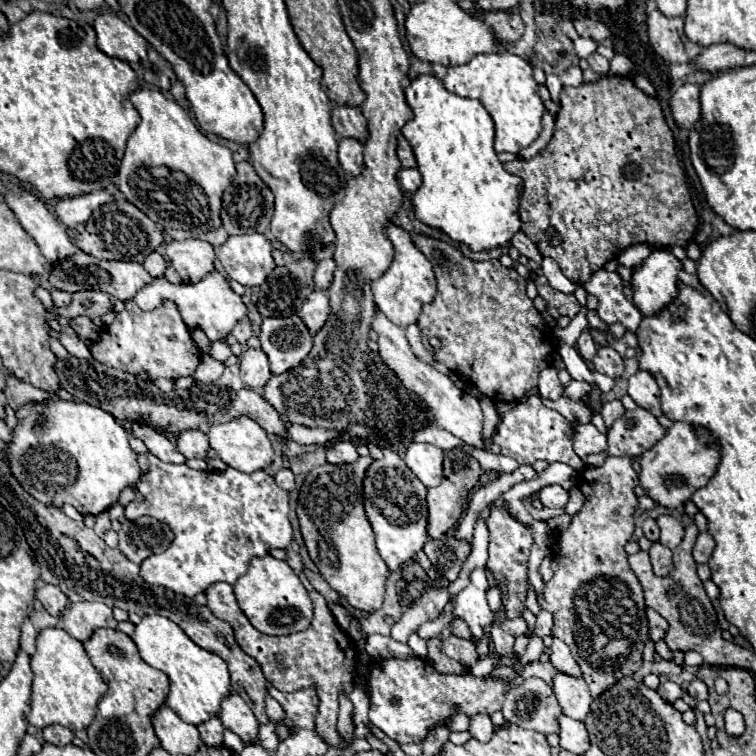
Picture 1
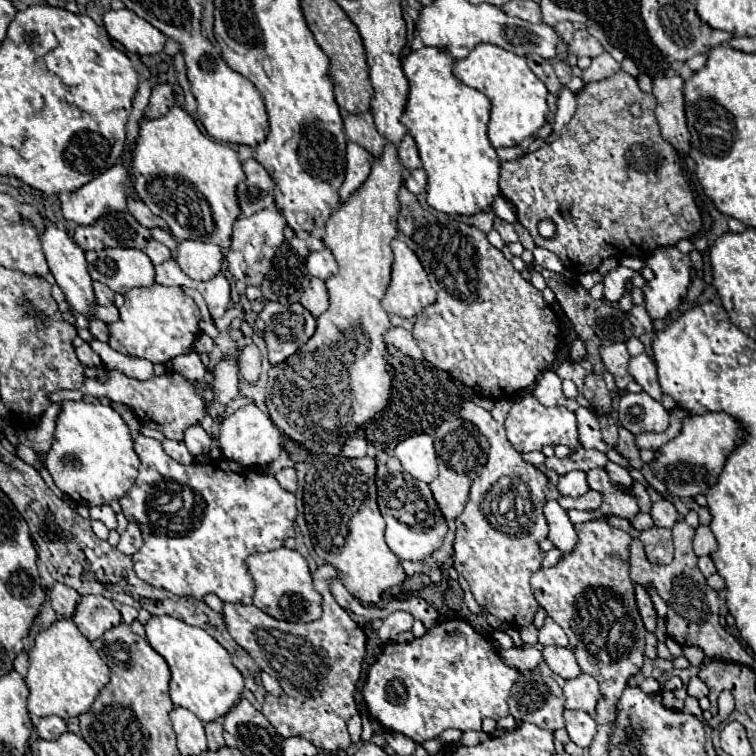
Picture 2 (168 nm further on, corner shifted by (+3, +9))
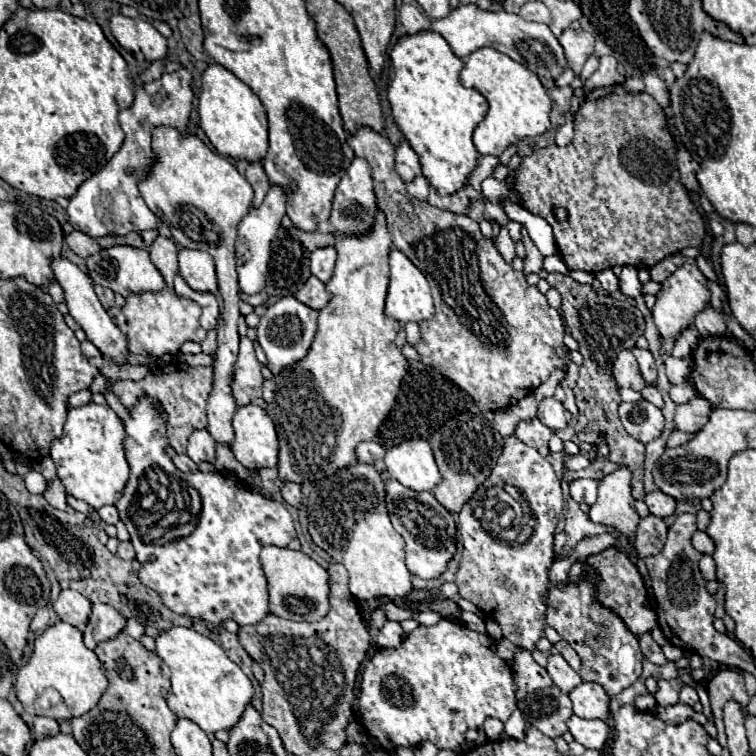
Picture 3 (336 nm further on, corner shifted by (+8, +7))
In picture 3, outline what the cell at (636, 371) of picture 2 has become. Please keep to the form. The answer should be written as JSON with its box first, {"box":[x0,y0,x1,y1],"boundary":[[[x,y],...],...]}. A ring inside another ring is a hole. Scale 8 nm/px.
{"box":[632,347,656,383],"boundary":[[[634,347],[632,353],[638,359],[638,365],[640,365],[640,371],[642,371],[644,379],[648,383],[654,383],[656,381],[656,361],[654,361],[652,353],[648,349],[640,349],[640,347]]]}

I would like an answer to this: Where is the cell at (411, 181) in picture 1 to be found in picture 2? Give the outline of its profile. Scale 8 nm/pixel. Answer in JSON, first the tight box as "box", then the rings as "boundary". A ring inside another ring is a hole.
{"box":[405,169,427,195],"boundary":[[[413,169],[413,171],[407,171],[405,173],[405,187],[411,193],[415,193],[415,195],[423,193],[425,191],[425,185],[427,185],[427,175],[425,175],[423,169]]]}

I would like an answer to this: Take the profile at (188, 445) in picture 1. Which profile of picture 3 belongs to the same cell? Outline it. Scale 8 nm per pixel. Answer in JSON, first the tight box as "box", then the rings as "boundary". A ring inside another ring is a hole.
{"box":[188,429,216,463],"boundary":[[[200,429],[192,433],[188,439],[188,457],[196,463],[214,463],[216,461],[216,441],[206,429]]]}

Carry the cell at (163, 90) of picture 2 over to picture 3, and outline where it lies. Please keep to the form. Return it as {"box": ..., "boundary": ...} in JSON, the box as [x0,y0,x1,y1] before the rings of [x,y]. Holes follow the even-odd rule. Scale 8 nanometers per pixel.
{"box":[66,69,194,237],"boundary":[[[190,69],[162,73],[158,81],[142,83],[136,87],[134,103],[128,109],[120,111],[120,125],[126,133],[120,151],[96,175],[92,175],[86,183],[82,183],[76,195],[70,199],[66,213],[76,229],[84,231],[90,237],[104,237],[104,235],[128,235],[132,231],[142,233],[144,229],[158,229],[162,225],[162,221],[144,203],[138,185],[148,177],[154,165],[154,153],[150,145],[152,129],[164,125],[174,127],[184,135],[188,131],[192,99],[194,91]]]}

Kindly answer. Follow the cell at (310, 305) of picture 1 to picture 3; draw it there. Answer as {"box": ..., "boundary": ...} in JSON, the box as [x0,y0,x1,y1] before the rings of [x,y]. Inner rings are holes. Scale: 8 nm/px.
{"box":[296,277,332,309],"boundary":[[[310,277],[302,289],[296,293],[296,299],[302,301],[304,305],[312,307],[312,309],[324,309],[328,305],[328,301],[332,299],[332,295],[326,291],[326,285],[318,279],[318,277]]]}

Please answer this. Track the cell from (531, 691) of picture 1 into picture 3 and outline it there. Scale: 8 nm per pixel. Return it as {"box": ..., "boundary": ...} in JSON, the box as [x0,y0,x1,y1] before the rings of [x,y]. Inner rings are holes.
{"box":[518,687,574,739],"boundary":[[[556,687],[530,693],[524,701],[518,703],[518,707],[530,725],[552,739],[562,737],[568,731],[566,721],[574,715],[572,701]]]}

